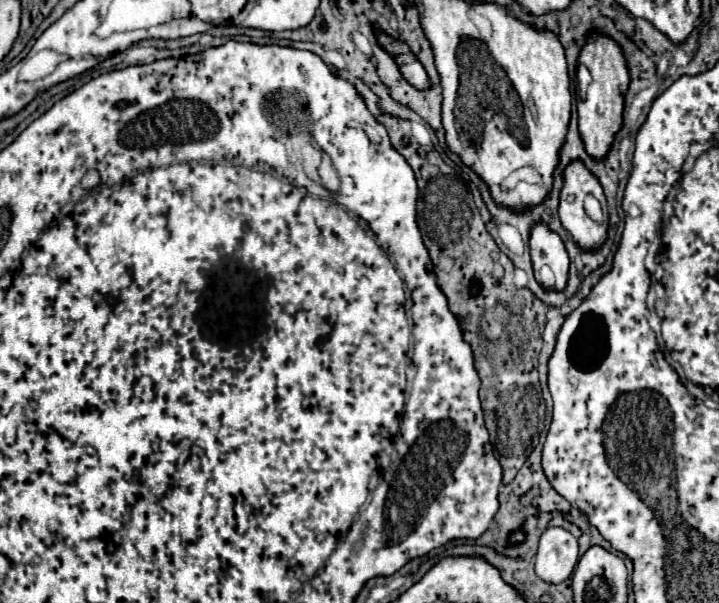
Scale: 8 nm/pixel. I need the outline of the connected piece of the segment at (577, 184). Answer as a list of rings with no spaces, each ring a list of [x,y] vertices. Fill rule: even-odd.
[[[580,158],[572,160],[564,172],[562,172],[562,190],[560,190],[560,204],[558,204],[558,214],[560,214],[560,222],[562,226],[572,234],[574,242],[584,248],[584,250],[596,250],[604,240],[606,240],[606,228],[608,228],[608,212],[606,212],[606,198],[602,192],[602,186],[598,182],[598,178],[584,166],[584,162],[580,162]],[[592,194],[594,198],[598,198],[602,210],[604,210],[604,222],[596,224],[584,210],[584,196]]]

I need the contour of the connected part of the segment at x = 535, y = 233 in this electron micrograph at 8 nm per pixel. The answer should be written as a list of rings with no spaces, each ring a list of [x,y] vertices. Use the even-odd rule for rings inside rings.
[[[536,222],[530,228],[530,256],[534,264],[534,272],[540,274],[542,266],[550,266],[554,272],[554,288],[562,290],[568,280],[568,252],[564,248],[562,238],[544,226],[544,222]]]

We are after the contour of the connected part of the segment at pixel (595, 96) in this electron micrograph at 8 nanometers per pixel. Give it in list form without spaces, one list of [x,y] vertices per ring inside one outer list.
[[[588,34],[588,42],[584,42],[584,50],[580,52],[578,58],[580,64],[584,64],[590,74],[592,74],[592,84],[588,86],[588,96],[586,100],[578,100],[578,128],[580,136],[584,140],[586,152],[594,158],[604,158],[614,134],[622,126],[622,108],[624,108],[624,94],[628,90],[628,68],[626,68],[626,58],[622,54],[622,48],[608,36],[600,34]]]

